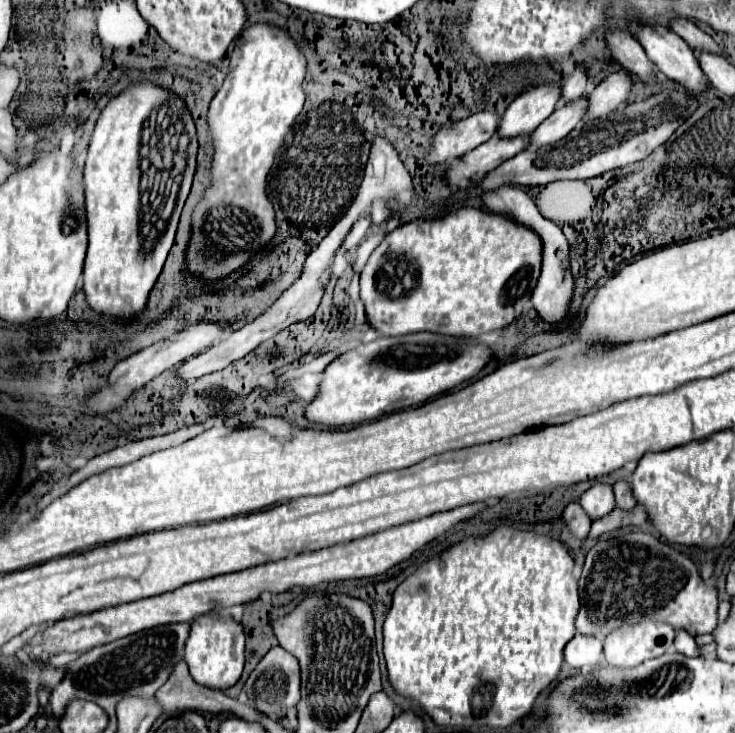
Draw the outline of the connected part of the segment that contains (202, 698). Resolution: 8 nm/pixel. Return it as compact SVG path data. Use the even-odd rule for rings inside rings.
M178 662L174 666L170 678L166 684L158 690L156 700L162 704L164 710L172 712L184 712L184 710L196 710L196 712L222 712L228 710L232 714L242 716L242 706L238 700L228 698L220 690L206 690L206 686L198 686L194 678L190 678L186 662Z

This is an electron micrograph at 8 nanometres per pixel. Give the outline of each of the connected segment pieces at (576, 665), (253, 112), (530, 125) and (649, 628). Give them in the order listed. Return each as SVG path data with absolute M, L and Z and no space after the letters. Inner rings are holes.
M576 634L564 648L564 660L574 670L586 670L600 662L602 656L602 642L594 636Z
M264 22L252 24L242 32L230 56L230 72L208 110L208 124L216 148L210 176L212 186L196 206L194 222L202 222L212 208L236 206L264 226L258 236L262 242L270 242L276 224L274 208L266 198L266 176L284 136L304 106L304 76L306 58L290 34Z
M556 82L536 86L520 94L502 116L498 136L514 138L520 134L532 134L536 126L556 110L560 94L562 86Z
M642 620L638 624L626 624L620 626L618 630L612 630L606 640L604 640L604 654L606 654L606 662L612 666L620 666L620 668L632 668L642 664L644 660L650 660L654 656L664 654L672 642L674 642L674 626L666 626L664 622L654 622L654 620Z

